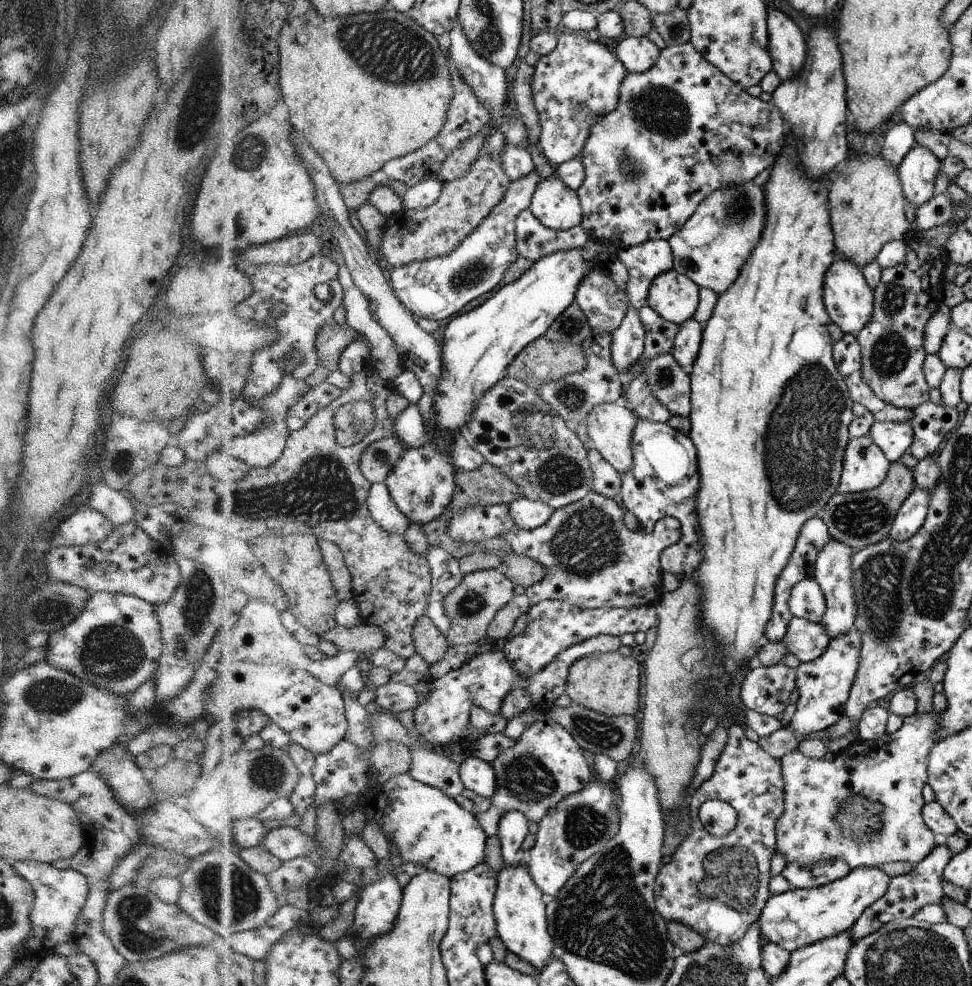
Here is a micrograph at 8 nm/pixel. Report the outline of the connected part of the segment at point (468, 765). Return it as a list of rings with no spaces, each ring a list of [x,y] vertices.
[[[469,756],[460,764],[462,780],[478,797],[492,798],[497,793],[497,772],[491,763]]]

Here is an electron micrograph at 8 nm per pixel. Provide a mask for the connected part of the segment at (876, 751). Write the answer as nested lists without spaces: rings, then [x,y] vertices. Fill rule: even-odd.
[[[932,711],[928,714],[916,714],[908,718],[903,718],[902,726],[893,733],[884,733],[880,738],[874,740],[864,741],[862,738],[854,740],[848,748],[843,749],[838,753],[831,754],[818,760],[817,758],[808,758],[805,754],[800,754],[798,749],[790,754],[785,754],[781,758],[781,773],[782,778],[785,780],[785,814],[781,817],[781,820],[777,822],[777,848],[776,852],[780,852],[780,856],[784,856],[786,862],[790,860],[798,860],[802,866],[810,866],[812,862],[814,864],[822,864],[826,860],[834,860],[834,858],[840,858],[840,860],[846,860],[846,864],[849,864],[849,870],[852,868],[858,868],[858,866],[868,866],[868,867],[877,867],[882,866],[882,864],[890,864],[890,862],[896,862],[896,860],[902,860],[902,862],[909,862],[913,865],[920,864],[921,861],[924,861],[926,857],[929,857],[933,853],[933,850],[939,843],[939,838],[933,833],[933,830],[930,830],[929,825],[925,822],[924,819],[924,800],[922,800],[922,788],[926,784],[926,758],[929,758],[929,754],[932,752],[934,744],[936,744],[936,738],[938,738],[938,730],[941,726],[941,715]],[[842,832],[850,834],[852,838],[870,838],[874,836],[872,842],[864,842],[864,840],[852,840],[848,836],[844,836]]]

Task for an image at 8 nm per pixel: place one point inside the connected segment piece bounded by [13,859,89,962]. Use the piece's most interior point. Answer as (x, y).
(59, 895)

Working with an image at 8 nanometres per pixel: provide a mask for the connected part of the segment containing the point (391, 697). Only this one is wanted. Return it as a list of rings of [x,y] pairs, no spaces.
[[[393,681],[386,686],[379,687],[376,695],[374,705],[381,706],[394,715],[406,712],[406,710],[416,711],[428,700],[428,695],[416,692],[413,685]]]

